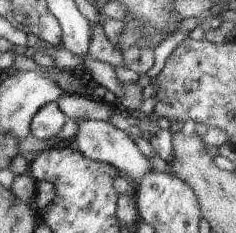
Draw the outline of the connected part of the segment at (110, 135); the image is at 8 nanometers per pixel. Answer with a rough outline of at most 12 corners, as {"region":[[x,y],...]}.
{"region":[[77,120],[71,145],[134,186],[153,171],[127,131]]}

